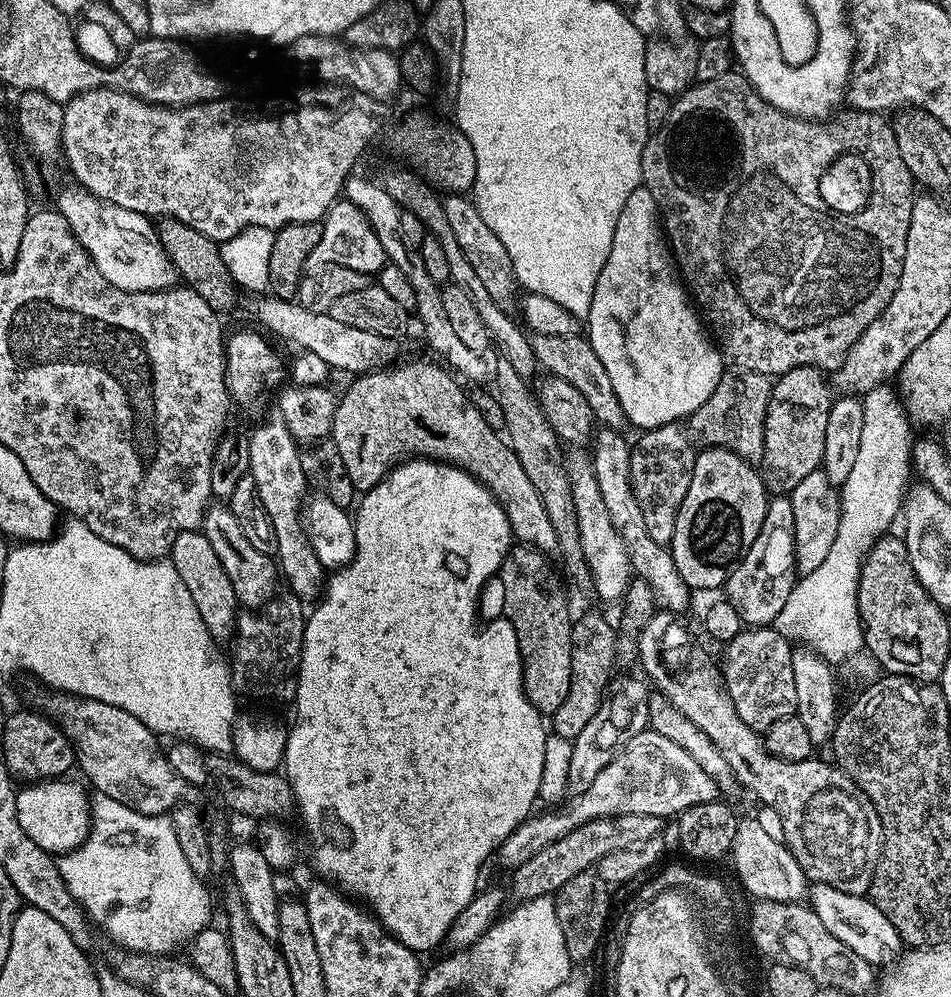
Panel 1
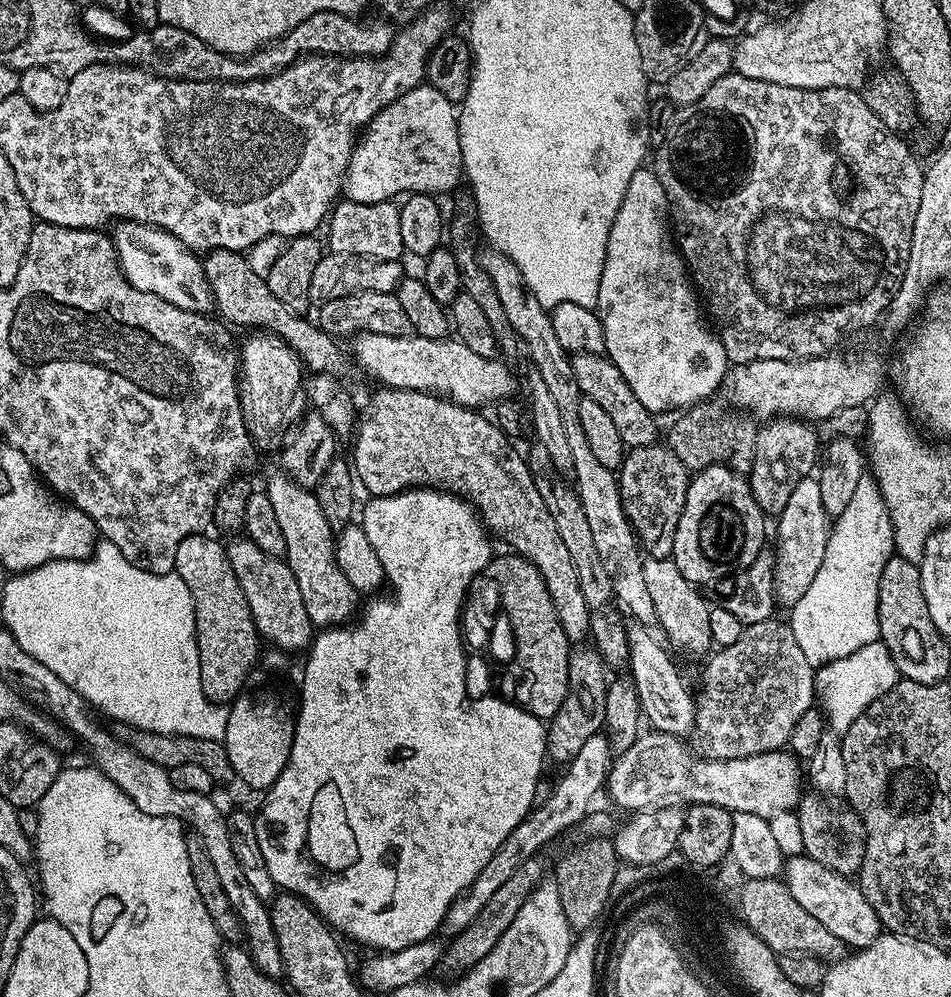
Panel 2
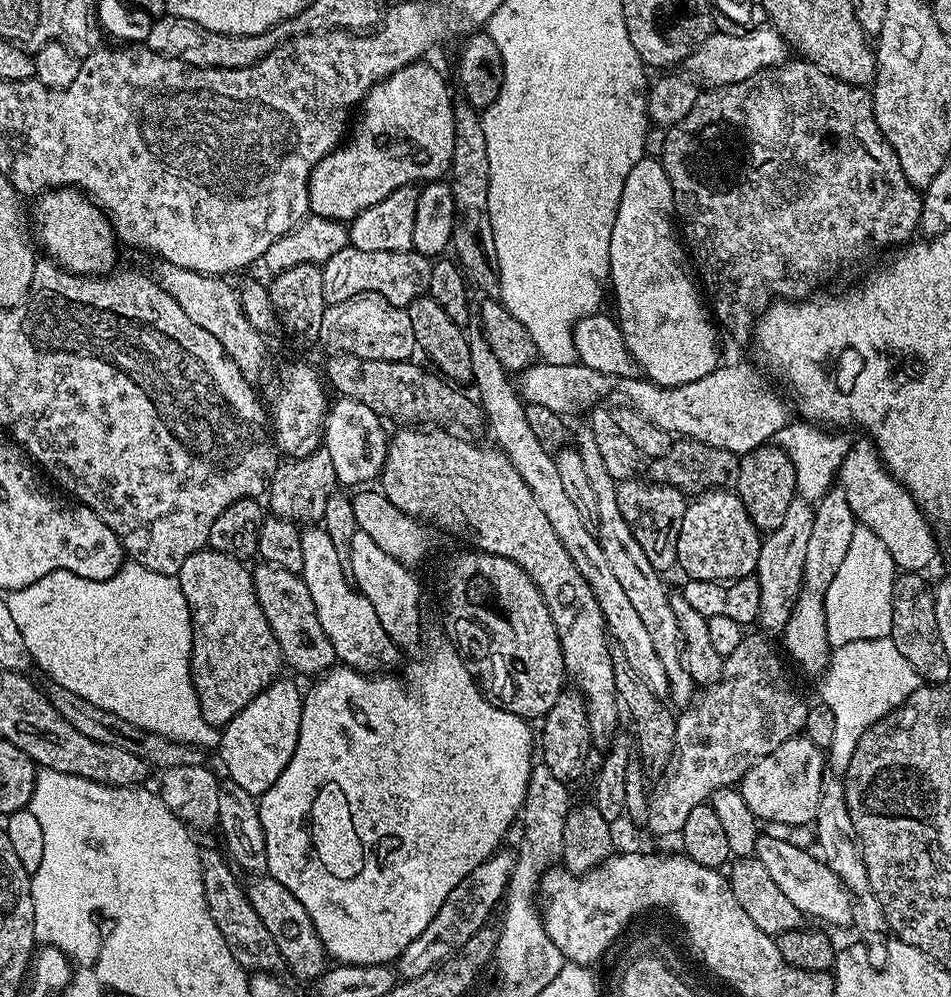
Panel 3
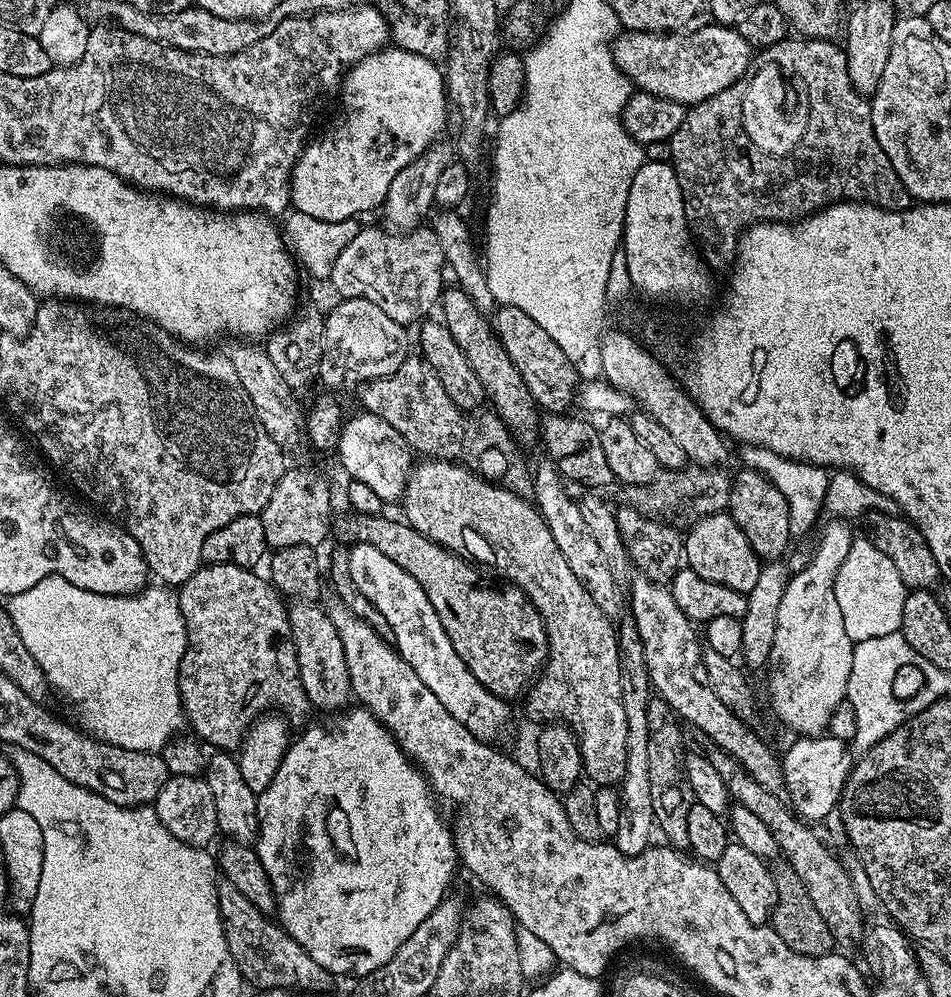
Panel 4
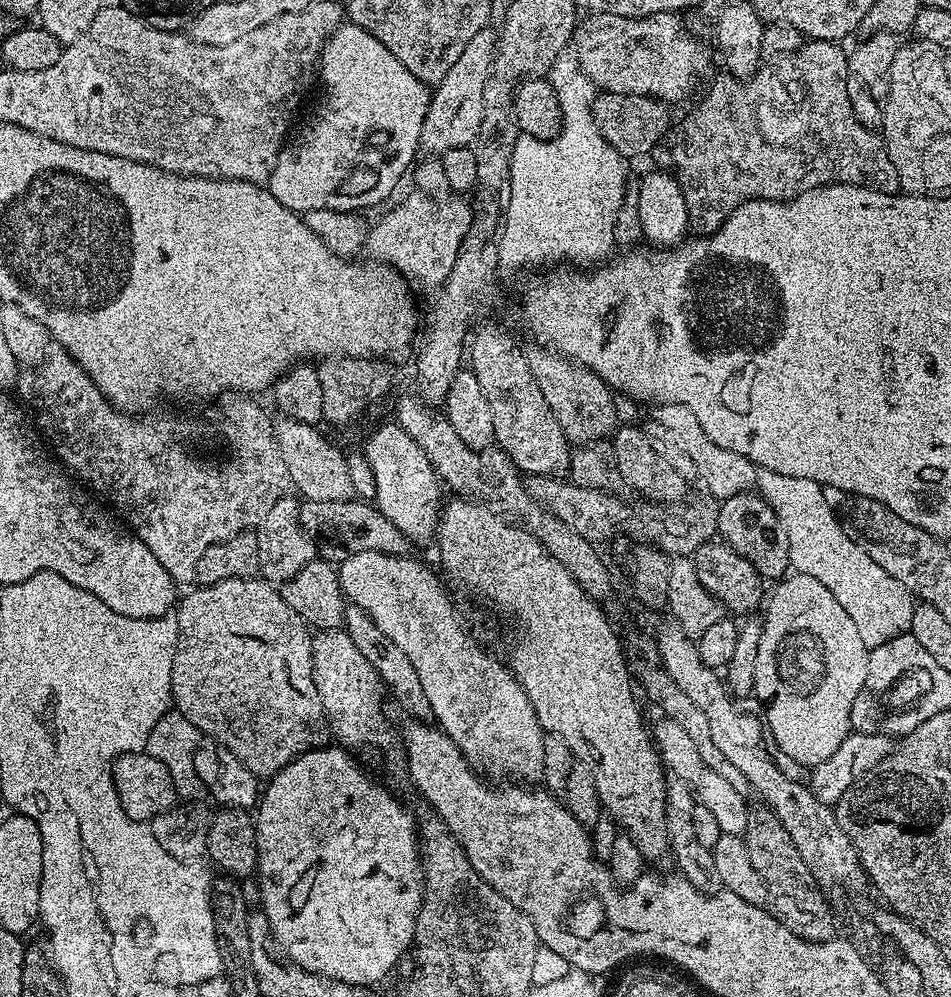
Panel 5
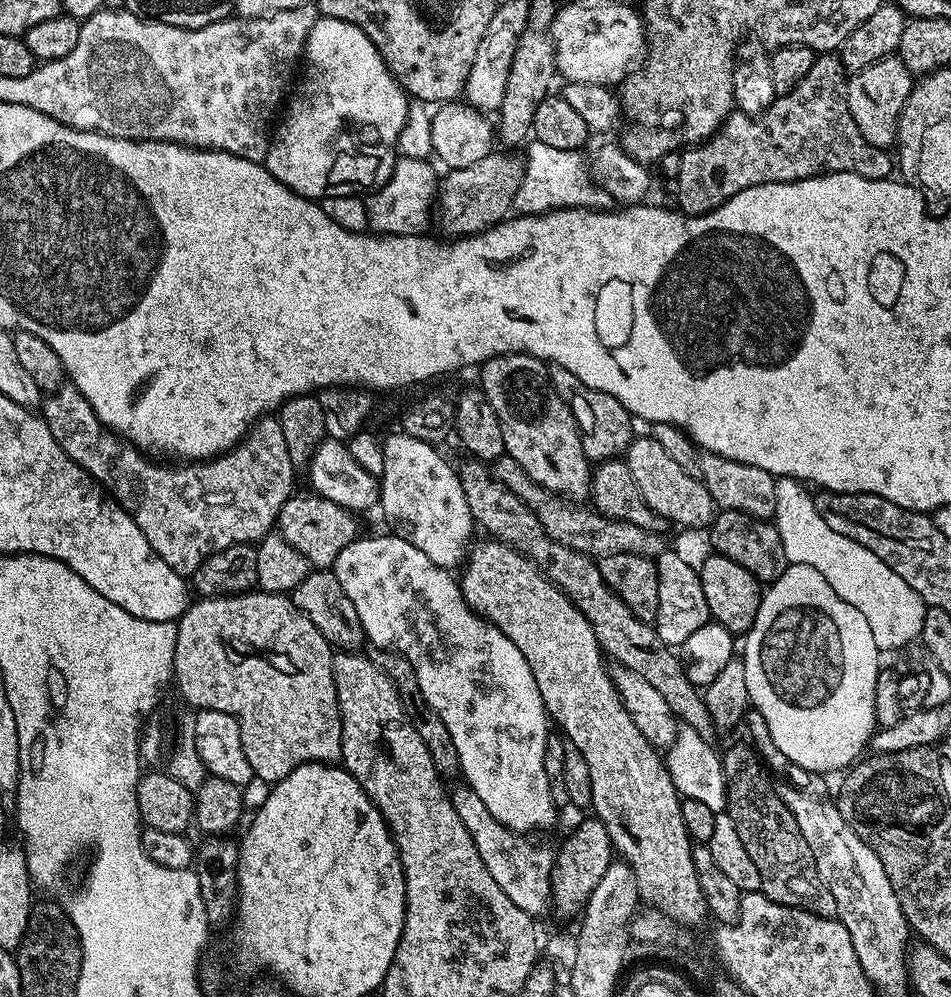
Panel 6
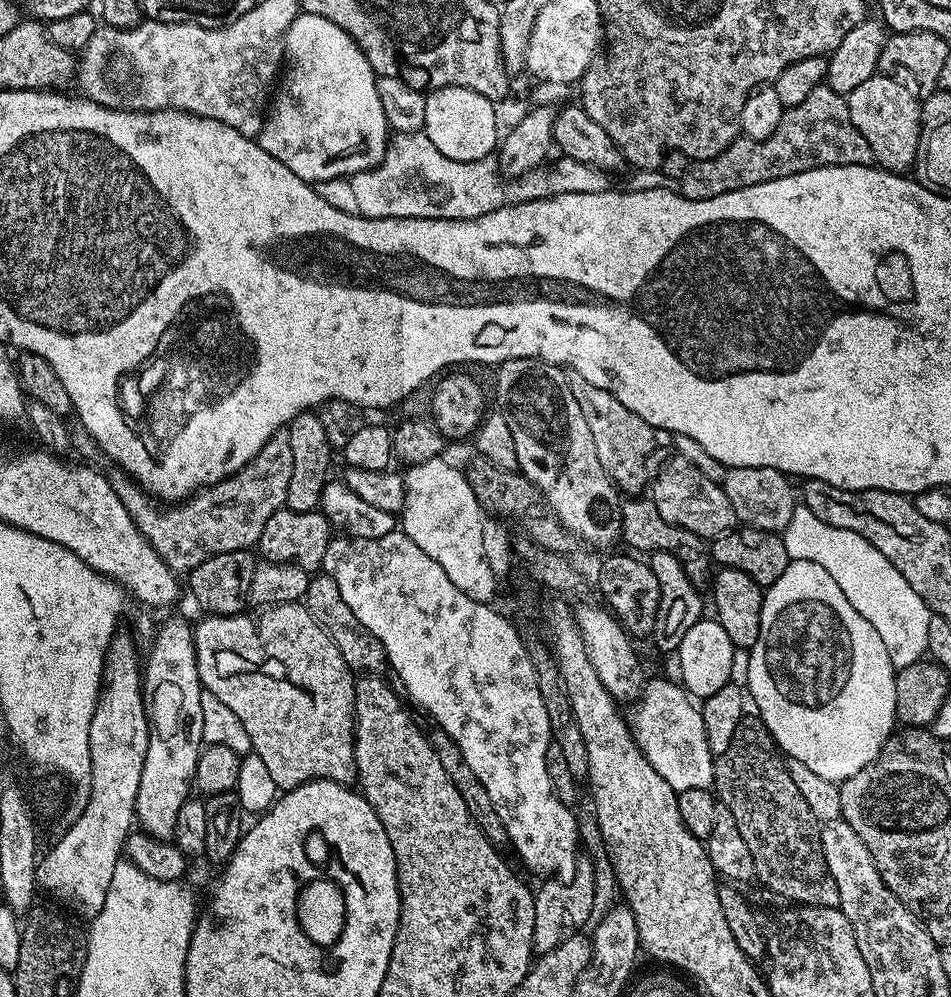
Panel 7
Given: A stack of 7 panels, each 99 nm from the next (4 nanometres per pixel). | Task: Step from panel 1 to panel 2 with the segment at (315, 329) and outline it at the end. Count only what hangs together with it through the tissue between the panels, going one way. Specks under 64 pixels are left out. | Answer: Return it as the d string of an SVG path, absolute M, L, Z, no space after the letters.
M362 332L351 341L352 352L356 360L373 376L380 380L381 385L389 388L409 388L415 392L434 392L445 400L452 400L464 408L483 409L483 404L489 406L509 399L516 388L516 376L500 361L500 358L482 358L482 354L474 354L470 346L466 346L458 338L422 338L415 334L406 336L388 336L385 332Z

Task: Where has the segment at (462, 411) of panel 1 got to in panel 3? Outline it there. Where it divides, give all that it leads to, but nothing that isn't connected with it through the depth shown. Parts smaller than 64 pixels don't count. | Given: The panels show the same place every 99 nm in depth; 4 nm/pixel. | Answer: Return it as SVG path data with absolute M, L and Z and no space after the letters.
M404 426L401 432L392 432L390 439L386 445L382 467L378 477L379 491L383 492L386 499L394 506L398 506L398 510L402 510L407 516L415 516L421 522L427 522L433 529L441 528L444 532L449 532L452 536L460 536L465 532L468 535L468 540L473 549L481 552L489 552L495 556L506 558L510 562L514 562L518 566L522 566L522 570L526 570L526 574L530 574L530 578L534 582L534 586L538 586L538 590L542 594L542 598L546 602L546 606L552 615L554 626L558 630L558 642L562 646L562 658L564 659L564 670L569 677L576 679L579 695L583 696L585 704L588 705L588 721L590 722L590 730L592 731L593 745L600 746L600 744L607 745L609 741L616 736L618 727L616 723L620 720L620 712L622 716L622 705L616 694L616 687L614 686L614 666L612 665L612 648L610 647L610 637L608 634L608 627L604 622L602 610L599 609L598 602L595 601L594 594L591 592L590 586L586 582L586 578L579 573L578 567L571 561L570 555L567 554L566 548L562 546L558 535L555 534L554 529L550 526L549 519L542 514L541 507L535 501L534 494L531 493L530 487L522 480L521 474L514 468L514 463L505 454L495 446L483 448L480 444L475 444L472 440L463 440L460 436L455 436L454 433L448 432L452 430L445 430L440 426Z

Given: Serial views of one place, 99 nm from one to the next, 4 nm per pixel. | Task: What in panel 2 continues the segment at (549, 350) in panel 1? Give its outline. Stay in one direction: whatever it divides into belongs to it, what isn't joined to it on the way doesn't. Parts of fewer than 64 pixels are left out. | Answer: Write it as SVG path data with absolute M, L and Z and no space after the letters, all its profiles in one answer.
M578 352L571 357L571 362L574 378L577 379L583 395L587 399L598 402L598 406L602 406L602 410L606 410L606 415L613 420L618 434L622 434L622 442L629 449L657 443L659 436L656 435L660 432L659 426L656 425L657 417L648 412L646 406L642 406L642 402L638 402L638 398L634 398L634 390L630 390L626 378L622 378L618 366L614 366L614 362L608 359L607 355Z

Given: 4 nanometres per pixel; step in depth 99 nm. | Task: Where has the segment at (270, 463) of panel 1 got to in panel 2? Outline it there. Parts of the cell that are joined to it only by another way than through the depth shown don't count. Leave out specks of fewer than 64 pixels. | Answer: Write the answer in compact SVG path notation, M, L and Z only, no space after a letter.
M277 470L269 478L266 491L274 505L278 526L282 526L282 538L286 538L283 559L287 560L290 570L294 570L294 579L298 581L298 591L302 594L302 603L306 605L306 614L310 614L310 622L314 626L347 625L358 612L358 589L350 586L346 574L342 574L338 566L334 530L326 522L322 506L318 506L315 491L303 488L283 470Z

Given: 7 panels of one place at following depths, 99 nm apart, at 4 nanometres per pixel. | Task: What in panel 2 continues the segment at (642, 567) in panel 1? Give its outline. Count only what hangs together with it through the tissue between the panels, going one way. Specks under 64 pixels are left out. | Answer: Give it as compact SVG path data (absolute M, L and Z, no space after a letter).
M645 557L643 564L643 578L646 581L646 590L653 599L654 612L657 625L662 626L668 640L678 650L690 656L705 657L713 647L710 634L710 608L709 601L699 593L701 592L679 570L675 560L671 558L654 559Z

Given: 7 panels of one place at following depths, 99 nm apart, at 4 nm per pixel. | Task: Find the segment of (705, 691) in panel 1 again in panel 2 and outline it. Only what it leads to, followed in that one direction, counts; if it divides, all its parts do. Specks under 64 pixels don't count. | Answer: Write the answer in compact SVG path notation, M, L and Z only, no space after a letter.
M823 794L805 795L798 805L800 812L800 840L804 843L803 851L813 856L818 862L830 866L838 874L852 878L859 873L864 861L864 823L860 816L851 806L835 808L833 801Z

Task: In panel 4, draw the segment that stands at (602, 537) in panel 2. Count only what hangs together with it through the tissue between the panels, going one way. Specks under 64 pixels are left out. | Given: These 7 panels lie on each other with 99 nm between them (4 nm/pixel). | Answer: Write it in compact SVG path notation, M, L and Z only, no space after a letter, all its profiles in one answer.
M636 574L630 581L631 588L630 619L635 622L644 643L646 670L652 679L655 695L665 700L685 725L693 724L712 739L715 747L729 752L752 775L754 782L758 782L758 786L766 786L766 790L779 793L784 786L781 757L768 749L766 741L748 732L747 726L740 721L743 719L724 705L711 688L697 625L682 612L665 585L655 584Z

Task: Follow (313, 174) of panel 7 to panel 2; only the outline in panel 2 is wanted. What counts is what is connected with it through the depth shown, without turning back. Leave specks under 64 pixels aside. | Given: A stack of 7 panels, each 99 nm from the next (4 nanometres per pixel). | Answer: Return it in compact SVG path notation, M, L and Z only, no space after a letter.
M421 82L417 88L390 102L390 106L383 108L359 133L344 175L342 192L354 202L377 204L411 193L451 193L463 176L457 105L448 100L446 94Z

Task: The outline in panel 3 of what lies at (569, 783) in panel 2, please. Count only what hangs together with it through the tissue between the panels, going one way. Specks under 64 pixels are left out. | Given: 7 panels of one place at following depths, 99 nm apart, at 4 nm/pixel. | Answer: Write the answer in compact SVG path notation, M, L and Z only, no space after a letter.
M497 851L490 859L486 859L475 867L474 870L458 882L453 890L447 894L444 903L438 913L434 914L428 926L419 937L406 946L406 950L396 961L397 973L403 979L416 978L421 974L426 974L427 970L432 970L434 966L440 964L446 957L450 957L470 940L480 928L485 924L494 906L505 897L508 883L512 877L512 871L516 865L516 852Z

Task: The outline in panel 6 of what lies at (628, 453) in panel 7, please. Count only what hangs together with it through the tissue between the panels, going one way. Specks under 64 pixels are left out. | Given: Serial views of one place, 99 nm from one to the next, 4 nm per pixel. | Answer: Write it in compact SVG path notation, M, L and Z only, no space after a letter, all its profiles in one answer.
M565 368L555 373L554 383L556 393L565 400L574 414L576 428L582 438L582 450L587 454L589 461L603 462L623 457L634 439L634 431L632 432L634 417L625 410L622 402L618 402L618 398L610 394L586 386Z

